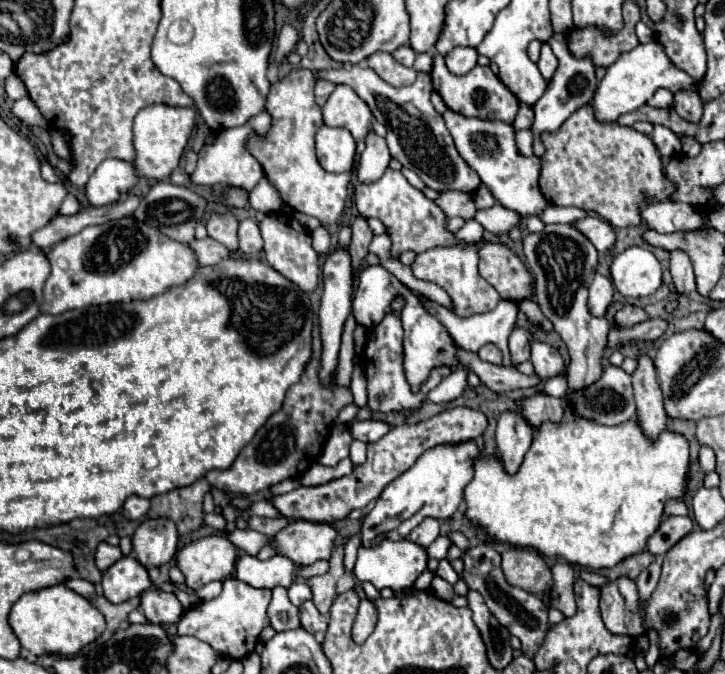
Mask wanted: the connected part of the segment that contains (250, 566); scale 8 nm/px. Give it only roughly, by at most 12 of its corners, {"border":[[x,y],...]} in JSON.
{"border":[[243,554],[235,576],[253,588],[289,588],[295,564]]}

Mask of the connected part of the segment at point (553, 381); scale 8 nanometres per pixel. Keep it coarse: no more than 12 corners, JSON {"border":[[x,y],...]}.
{"border":[[563,376],[549,378],[543,386],[547,396],[563,398],[567,380]]}

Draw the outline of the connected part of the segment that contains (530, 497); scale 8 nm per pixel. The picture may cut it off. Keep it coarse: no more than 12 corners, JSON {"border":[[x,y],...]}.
{"border":[[565,416],[515,474],[477,456],[465,516],[611,568],[683,498],[689,442]]}

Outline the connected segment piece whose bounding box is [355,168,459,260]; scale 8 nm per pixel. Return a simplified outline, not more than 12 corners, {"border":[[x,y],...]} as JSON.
{"border":[[387,168],[355,186],[361,216],[389,230],[391,258],[455,246],[445,214]]}

